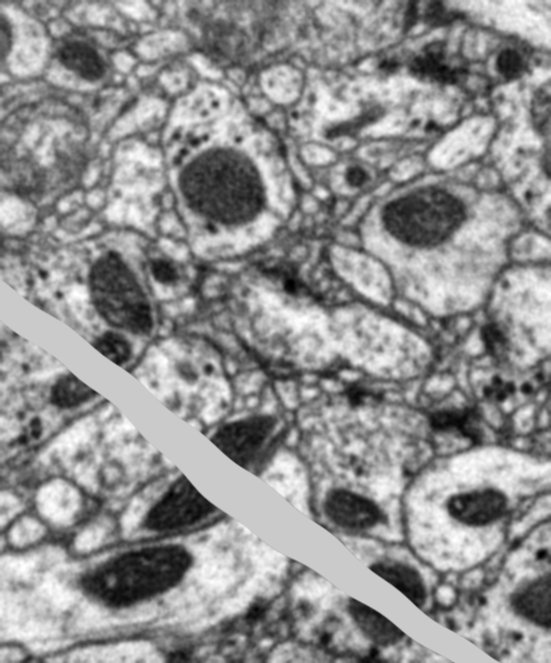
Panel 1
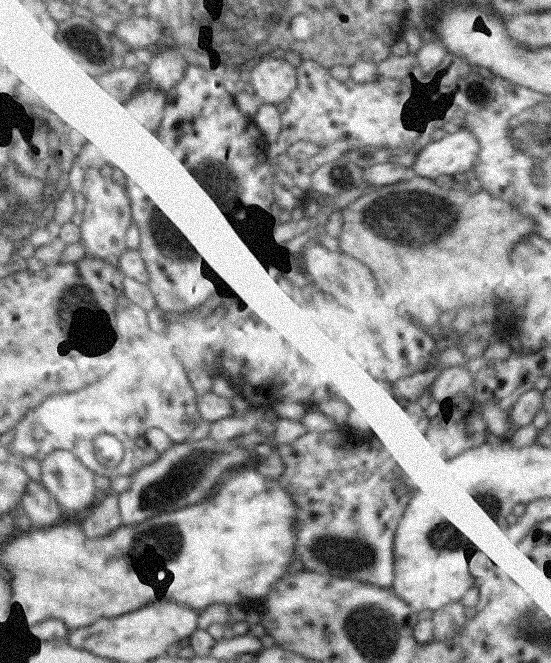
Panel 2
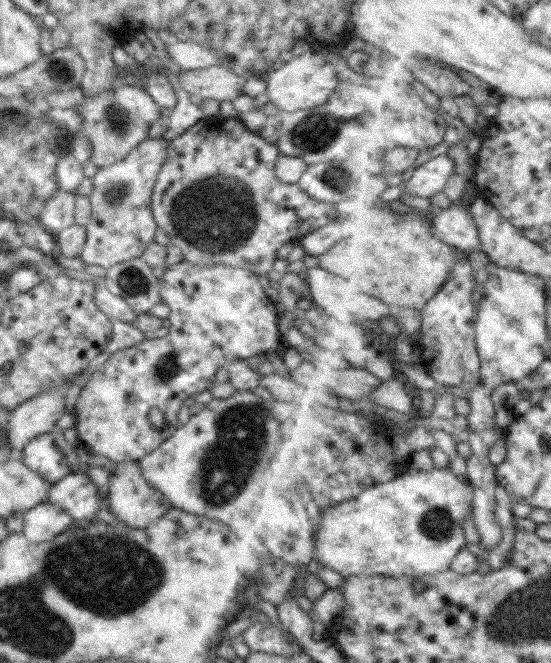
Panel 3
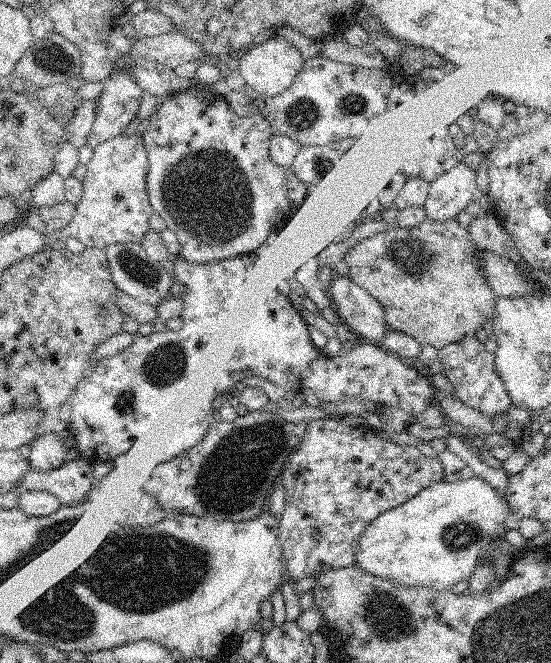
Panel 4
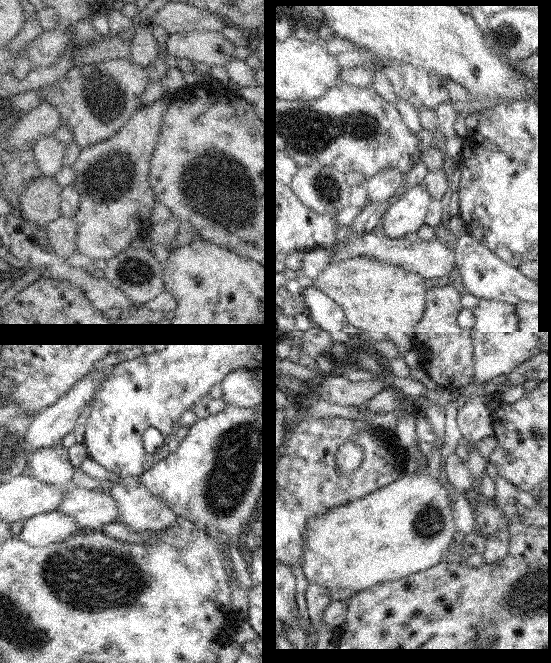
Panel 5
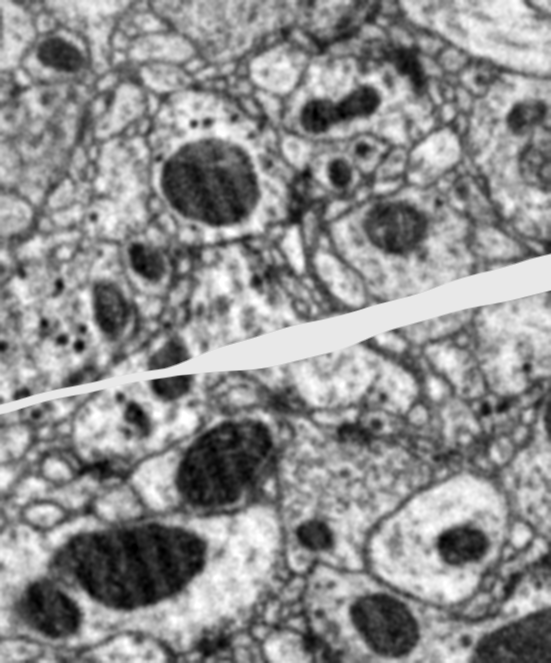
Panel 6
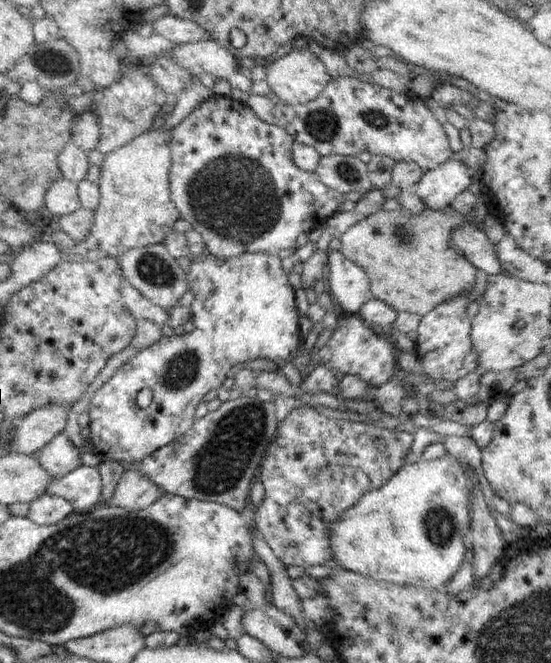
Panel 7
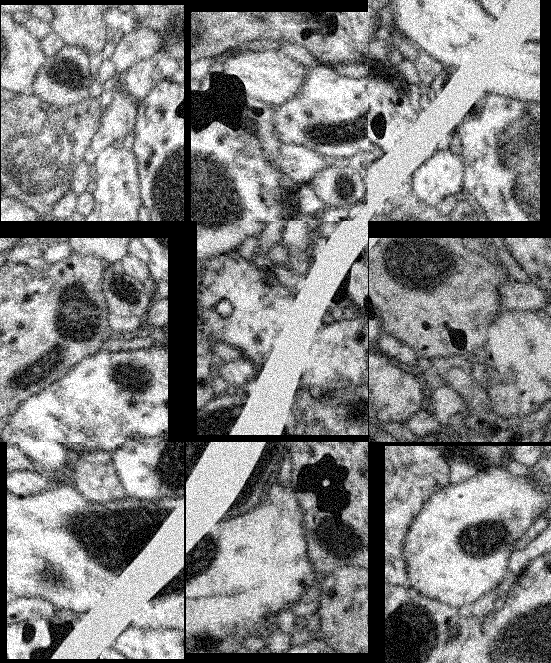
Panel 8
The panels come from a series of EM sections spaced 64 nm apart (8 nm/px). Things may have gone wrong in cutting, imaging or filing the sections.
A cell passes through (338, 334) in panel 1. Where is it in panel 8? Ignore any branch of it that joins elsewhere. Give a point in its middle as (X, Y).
(119, 394)

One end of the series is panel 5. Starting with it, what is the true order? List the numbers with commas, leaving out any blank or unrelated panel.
5, 3, 7, 4, 6, 8, 1, 2

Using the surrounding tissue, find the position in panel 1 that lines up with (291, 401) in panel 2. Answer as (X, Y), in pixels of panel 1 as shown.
(304, 368)

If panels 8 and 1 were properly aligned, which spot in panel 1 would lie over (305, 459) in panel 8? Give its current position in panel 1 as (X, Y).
(312, 440)

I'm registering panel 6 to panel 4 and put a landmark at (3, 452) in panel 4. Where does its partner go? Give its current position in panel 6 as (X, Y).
(10, 461)

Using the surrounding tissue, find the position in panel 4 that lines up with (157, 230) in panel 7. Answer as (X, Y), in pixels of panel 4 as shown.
(135, 225)

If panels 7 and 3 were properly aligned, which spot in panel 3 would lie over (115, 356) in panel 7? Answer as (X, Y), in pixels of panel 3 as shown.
(97, 358)

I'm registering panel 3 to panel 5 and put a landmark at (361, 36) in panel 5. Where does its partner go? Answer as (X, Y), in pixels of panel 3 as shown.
(374, 42)

